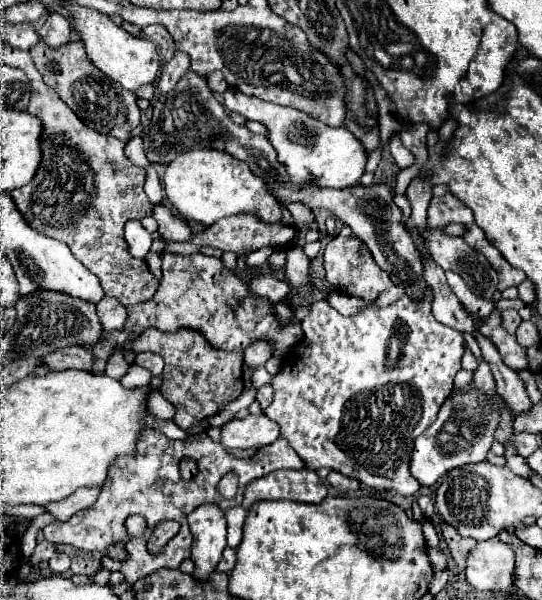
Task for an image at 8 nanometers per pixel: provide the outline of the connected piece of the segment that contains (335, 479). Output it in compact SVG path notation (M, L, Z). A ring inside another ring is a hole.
M330 471L330 475L328 475L328 483L330 483L336 491L342 491L342 493L360 489L360 481L352 479L352 477L346 477L346 475L340 475L338 471Z

